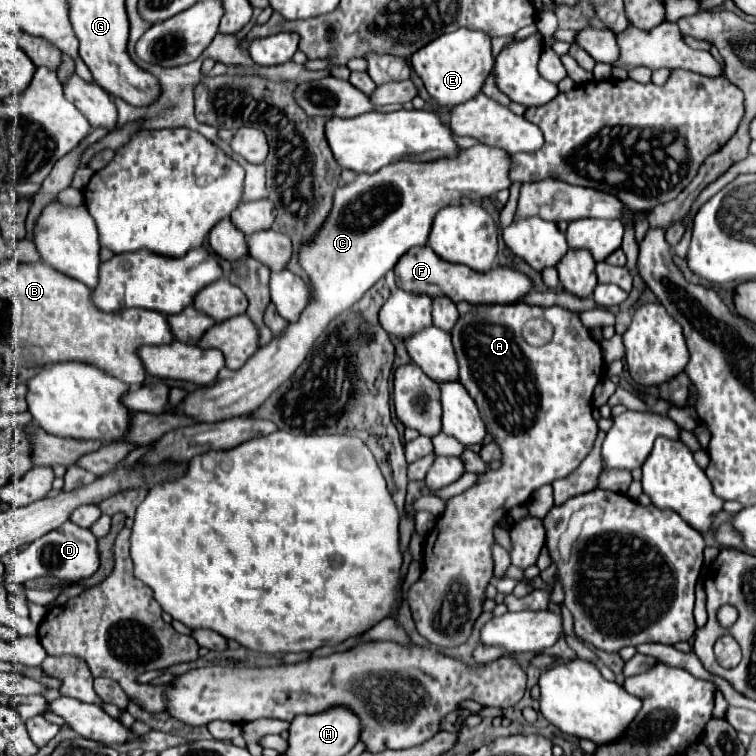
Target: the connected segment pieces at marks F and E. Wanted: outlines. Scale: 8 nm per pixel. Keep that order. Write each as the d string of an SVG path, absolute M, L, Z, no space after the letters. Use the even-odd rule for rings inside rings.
M430 246L410 248L402 260L398 260L396 268L396 284L398 288L406 288L406 292L424 292L434 296L448 296L452 302L470 302L470 304L514 304L532 292L534 282L524 274L508 266L496 266L488 272L476 272L462 264L452 264L442 260Z
M458 28L456 32L444 34L434 40L434 44L426 44L426 48L420 48L412 56L414 72L422 78L430 98L442 106L458 106L472 100L480 92L492 66L494 58L490 38L484 32L470 32L468 28Z

